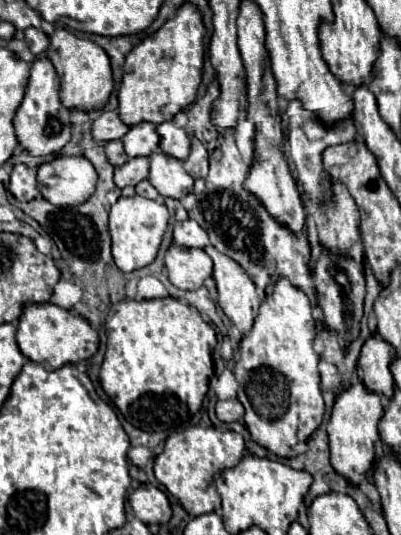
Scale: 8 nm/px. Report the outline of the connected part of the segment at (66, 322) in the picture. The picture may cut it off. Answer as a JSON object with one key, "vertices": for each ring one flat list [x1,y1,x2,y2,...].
{"vertices":[[28,302,24,304,22,316,18,320,16,342,26,358,42,364,46,370,56,370,64,364,76,364,92,358,94,352,98,350,98,332,72,310,64,310,50,302,44,304]]}

